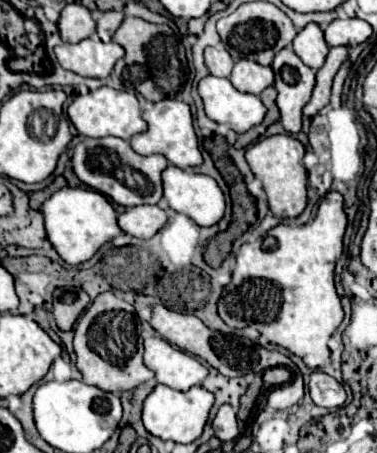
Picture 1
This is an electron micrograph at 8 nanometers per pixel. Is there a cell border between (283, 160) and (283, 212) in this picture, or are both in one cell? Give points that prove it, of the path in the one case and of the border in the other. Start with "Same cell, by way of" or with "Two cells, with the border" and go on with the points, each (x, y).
Same cell, by way of (288, 186)

